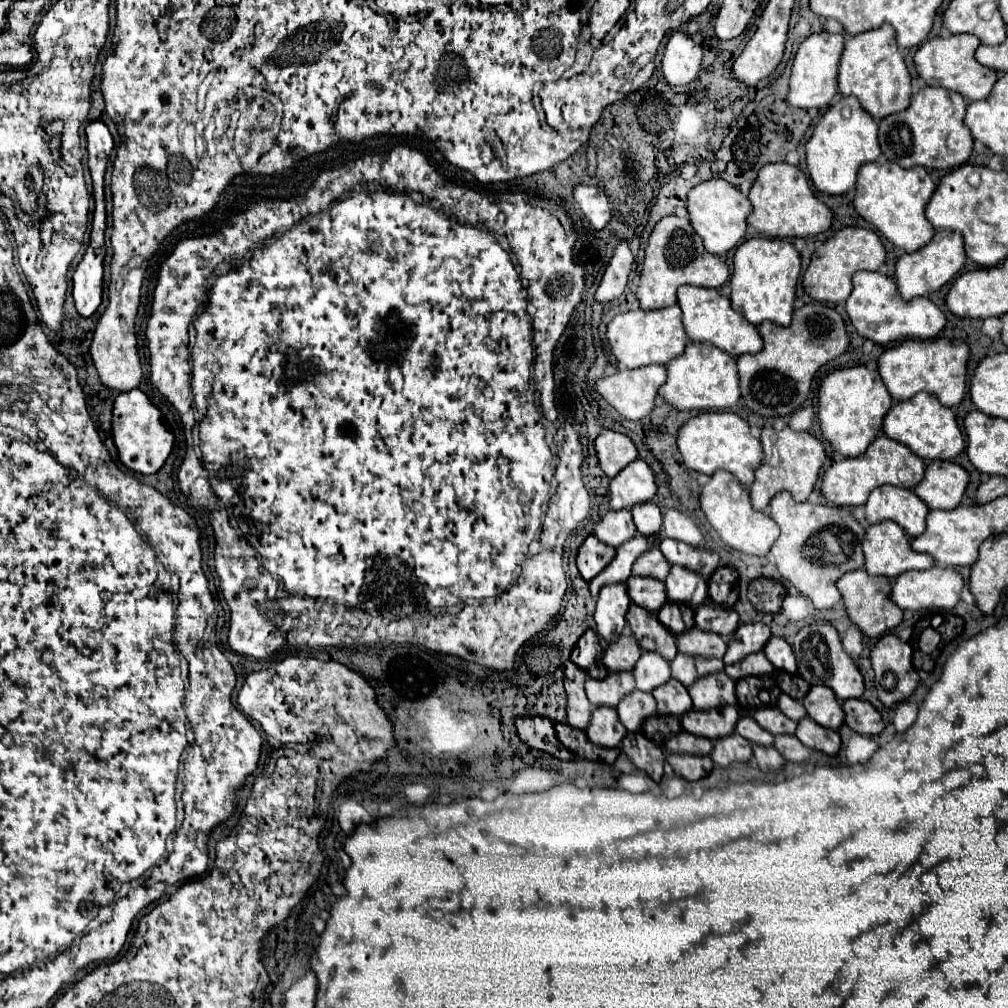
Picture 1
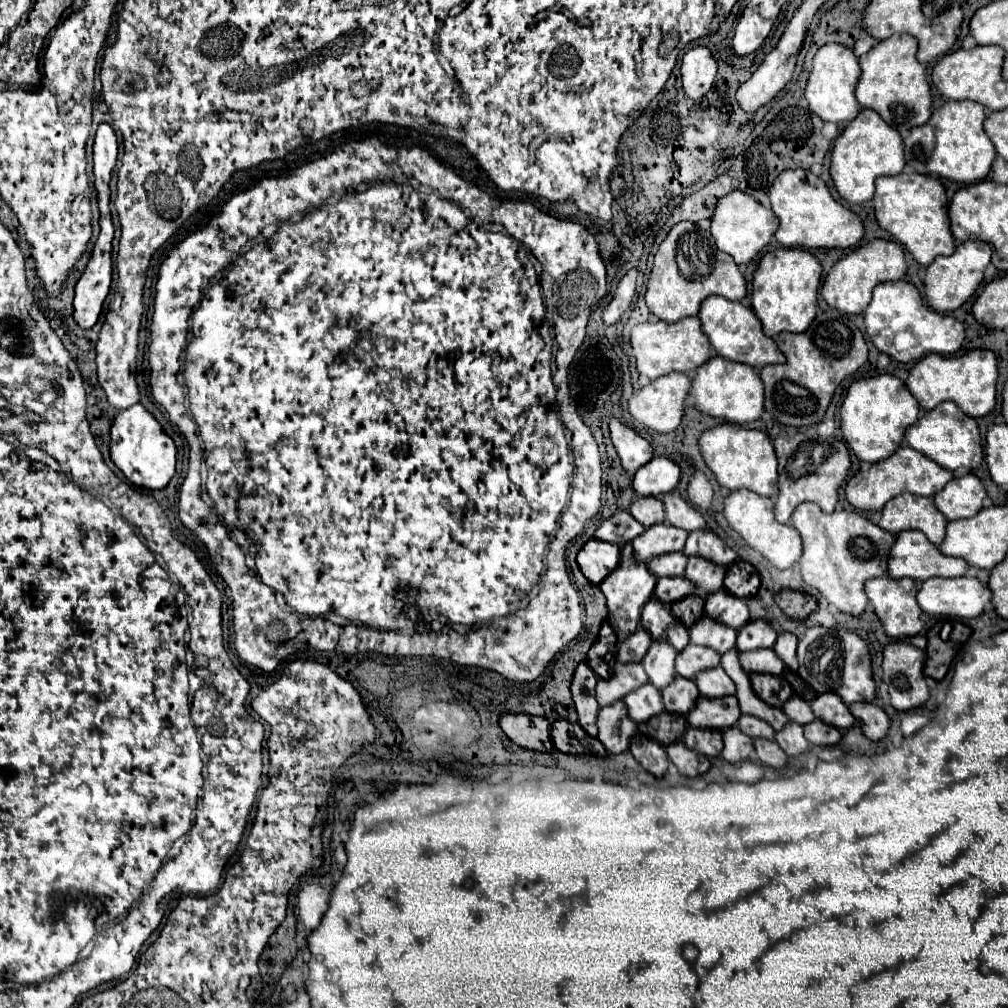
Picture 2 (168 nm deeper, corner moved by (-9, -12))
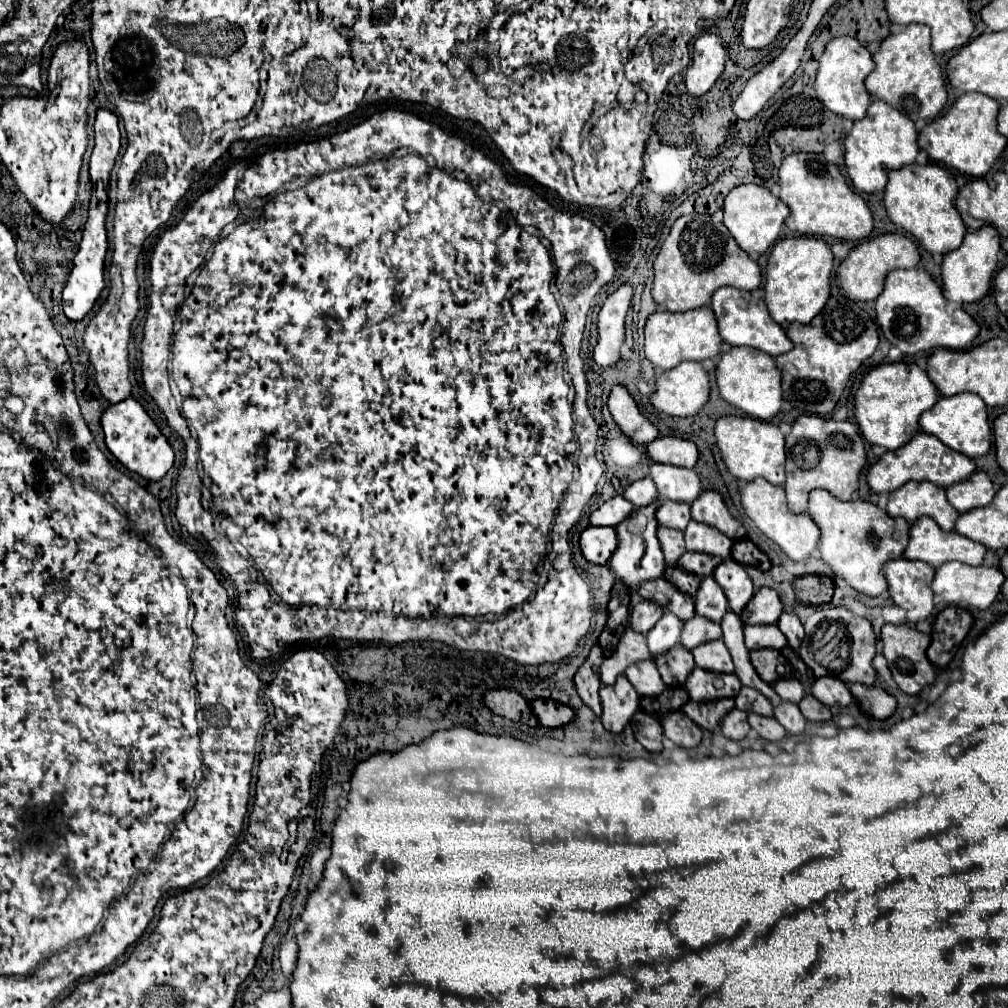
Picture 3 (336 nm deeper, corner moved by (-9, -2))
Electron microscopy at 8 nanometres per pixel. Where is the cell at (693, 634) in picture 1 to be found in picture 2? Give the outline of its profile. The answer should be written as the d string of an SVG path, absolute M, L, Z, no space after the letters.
M708 616L700 618L696 626L690 628L690 644L712 648L720 654L726 654L726 650L736 646L736 632L728 626L722 626L716 620L710 620Z

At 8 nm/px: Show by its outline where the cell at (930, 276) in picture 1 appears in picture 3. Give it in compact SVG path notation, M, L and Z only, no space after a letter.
M982 226L980 230L968 232L962 246L952 250L944 256L942 262L942 288L946 300L954 304L970 304L982 300L992 286L992 276L998 266L998 252L1000 252L1000 236L994 226Z

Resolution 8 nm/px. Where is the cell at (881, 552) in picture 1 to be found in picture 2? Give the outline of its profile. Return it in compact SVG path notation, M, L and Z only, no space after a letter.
M900 532L896 534L894 546L890 548L890 562L888 562L888 576L894 580L900 578L912 578L918 582L924 582L928 578L934 576L942 576L942 578L952 578L952 576L962 576L966 572L968 564L958 558L958 556L944 556L940 554L940 550L928 542L928 538L922 532Z

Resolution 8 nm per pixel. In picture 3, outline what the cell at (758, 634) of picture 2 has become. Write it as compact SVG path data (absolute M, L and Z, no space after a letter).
M760 588L742 610L744 624L776 624L782 614L782 600L776 590Z

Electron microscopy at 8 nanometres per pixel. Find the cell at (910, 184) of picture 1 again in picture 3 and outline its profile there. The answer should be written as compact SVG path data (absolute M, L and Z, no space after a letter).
M908 164L890 172L884 206L890 220L910 232L930 254L948 254L958 248L966 236L966 226L954 206L956 196L958 184L948 168L938 164Z

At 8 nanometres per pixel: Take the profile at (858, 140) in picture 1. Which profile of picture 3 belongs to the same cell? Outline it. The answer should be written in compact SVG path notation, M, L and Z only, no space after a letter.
M874 100L868 108L866 118L854 122L852 132L844 140L844 158L850 180L860 192L880 192L886 190L888 172L912 164L920 152L918 130L908 116L902 116L896 108L882 100Z

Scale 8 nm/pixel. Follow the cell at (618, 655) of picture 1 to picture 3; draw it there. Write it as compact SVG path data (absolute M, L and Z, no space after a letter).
M640 600L630 612L630 624L636 632L646 634L664 614L664 608L658 608L652 600Z

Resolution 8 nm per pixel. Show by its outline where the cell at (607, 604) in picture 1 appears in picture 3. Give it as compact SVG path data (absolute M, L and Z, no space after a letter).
M656 500L654 504L636 508L626 520L622 520L622 524L616 526L616 534L618 534L618 550L614 552L614 556L610 558L608 566L612 568L612 572L616 574L616 578L620 578L630 590L638 590L638 586L646 580L654 580L664 576L666 570L666 560L662 556L658 538L656 538L656 530L658 530L658 520L654 518L656 508L660 506L660 500Z

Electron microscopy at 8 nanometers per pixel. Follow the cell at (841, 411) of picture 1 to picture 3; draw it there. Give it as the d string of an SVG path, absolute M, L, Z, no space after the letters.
M892 362L876 366L856 392L856 422L868 444L878 444L888 450L896 450L908 444L918 432L918 418L930 410L940 398L938 388L928 374L914 362Z

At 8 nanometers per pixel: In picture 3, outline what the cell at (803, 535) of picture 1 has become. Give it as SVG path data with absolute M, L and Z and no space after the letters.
M814 490L810 494L808 514L822 530L818 544L820 558L858 592L868 596L884 594L888 584L882 576L882 564L904 554L908 546L910 522L904 518L890 518L882 508L864 500L842 502L826 490Z

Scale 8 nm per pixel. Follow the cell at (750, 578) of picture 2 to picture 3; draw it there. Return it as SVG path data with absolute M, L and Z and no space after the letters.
M748 538L734 542L730 556L740 564L750 564L750 566L760 566L764 560L764 552Z

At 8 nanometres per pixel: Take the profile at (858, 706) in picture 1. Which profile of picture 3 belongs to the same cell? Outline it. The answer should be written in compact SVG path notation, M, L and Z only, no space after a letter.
M848 684L848 688L852 696L860 702L862 710L876 720L884 720L892 716L892 712L896 710L896 698L884 692L882 688L874 688L874 686L868 688L864 684Z

